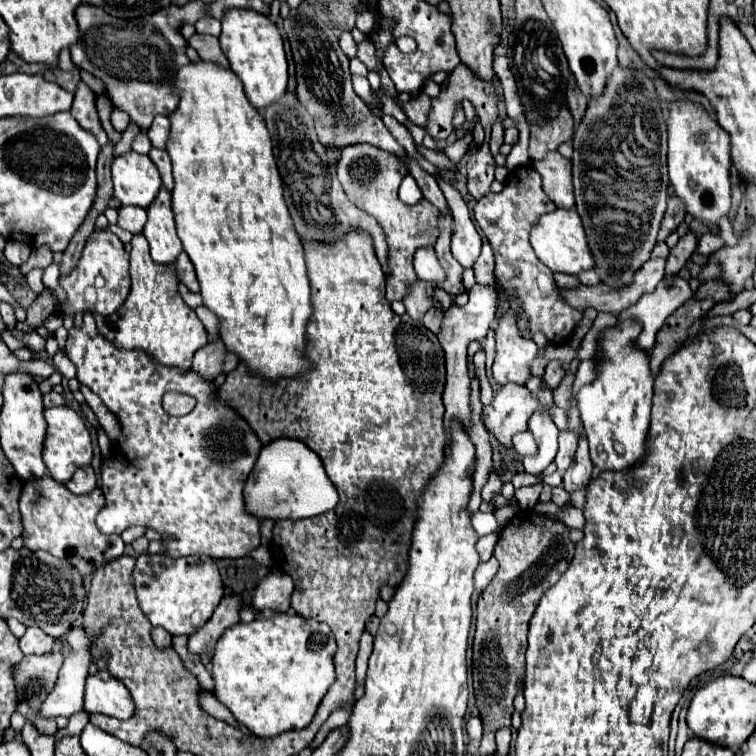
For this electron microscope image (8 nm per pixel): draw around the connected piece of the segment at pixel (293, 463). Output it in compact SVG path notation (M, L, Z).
M279 438L262 447L261 454L245 482L243 500L245 510L249 510L249 514L259 520L301 520L333 510L339 502L339 496L333 482L323 470L321 458L313 450L309 450L301 440Z

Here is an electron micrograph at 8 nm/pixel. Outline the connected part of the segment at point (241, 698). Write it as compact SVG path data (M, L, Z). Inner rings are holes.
M273 614L269 618L257 616L249 624L237 622L235 626L227 628L221 634L211 658L215 696L255 736L277 736L289 730L305 728L313 720L321 698L335 682L335 668L333 668L335 650L337 650L335 636L325 622L307 620L297 614Z

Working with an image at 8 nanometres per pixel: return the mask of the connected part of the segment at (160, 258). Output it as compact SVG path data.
M161 186L157 198L147 208L149 220L145 224L145 238L151 246L151 258L157 264L173 264L179 256L181 240L175 232L175 220L171 212L171 192Z

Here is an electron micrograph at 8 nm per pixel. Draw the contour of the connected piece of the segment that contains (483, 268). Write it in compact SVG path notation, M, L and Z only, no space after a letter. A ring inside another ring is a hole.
M485 240L485 242L483 242L481 256L477 258L477 262L475 262L475 266L473 266L473 270L475 270L475 278L477 278L477 284L493 284L493 282L495 282L493 268L495 268L493 252L491 252L489 242Z

